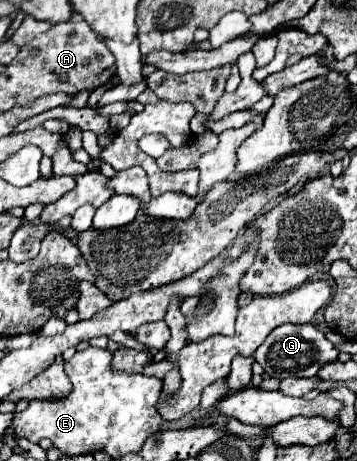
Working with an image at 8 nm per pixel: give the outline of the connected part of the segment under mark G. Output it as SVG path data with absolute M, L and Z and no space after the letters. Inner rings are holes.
M280 325L276 327L264 343L256 349L254 359L264 367L264 371L270 377L286 379L288 375L300 375L300 377L316 377L318 371L338 359L338 347L314 325Z

